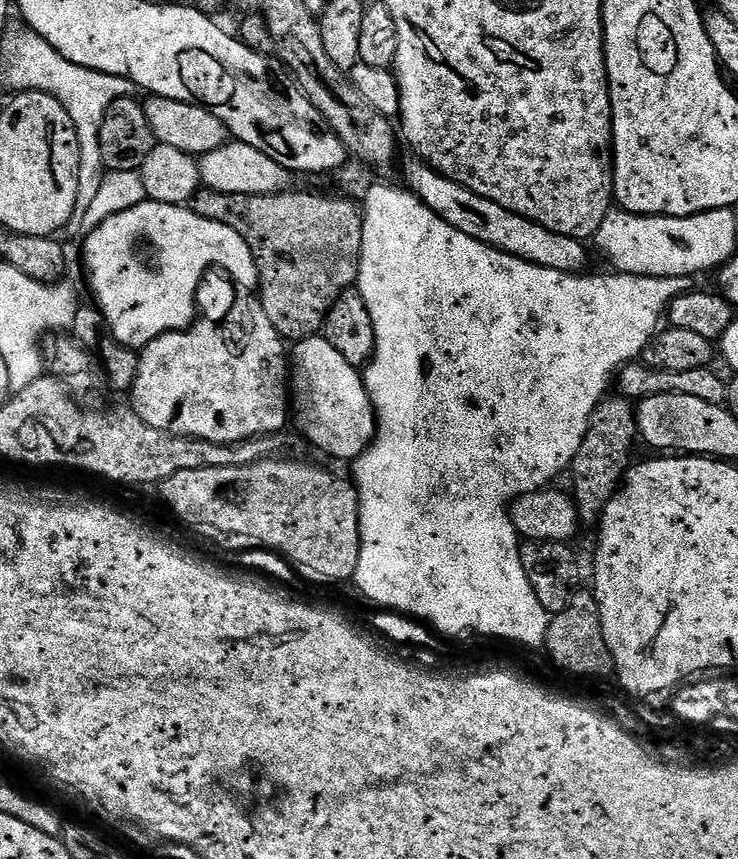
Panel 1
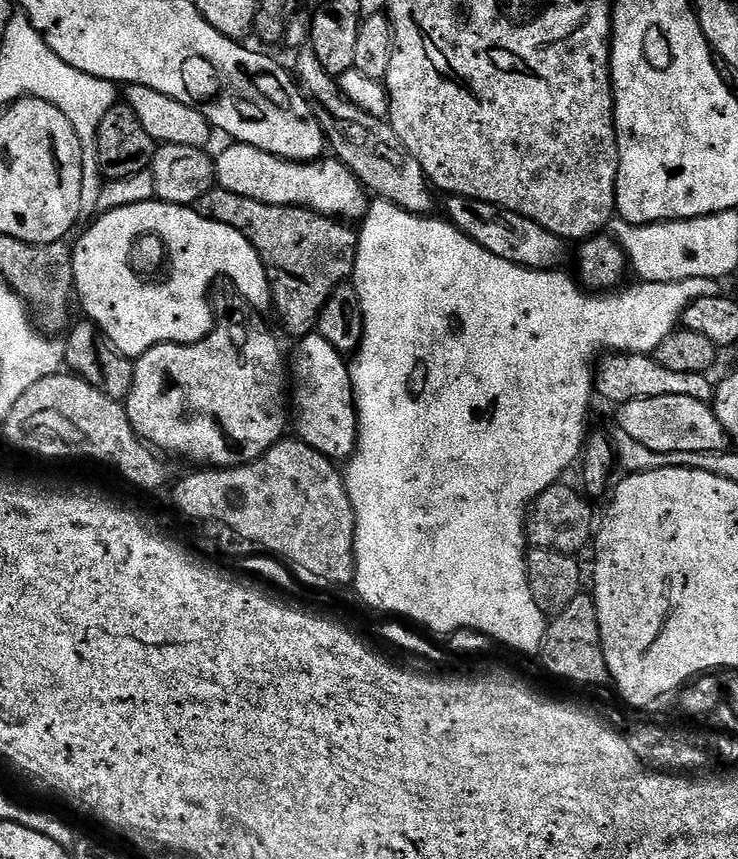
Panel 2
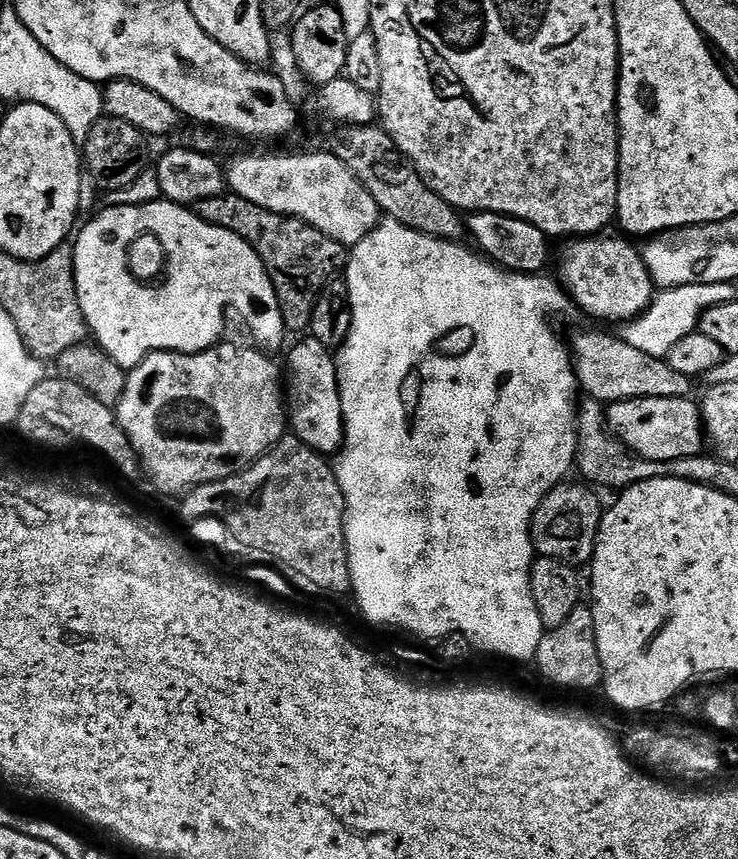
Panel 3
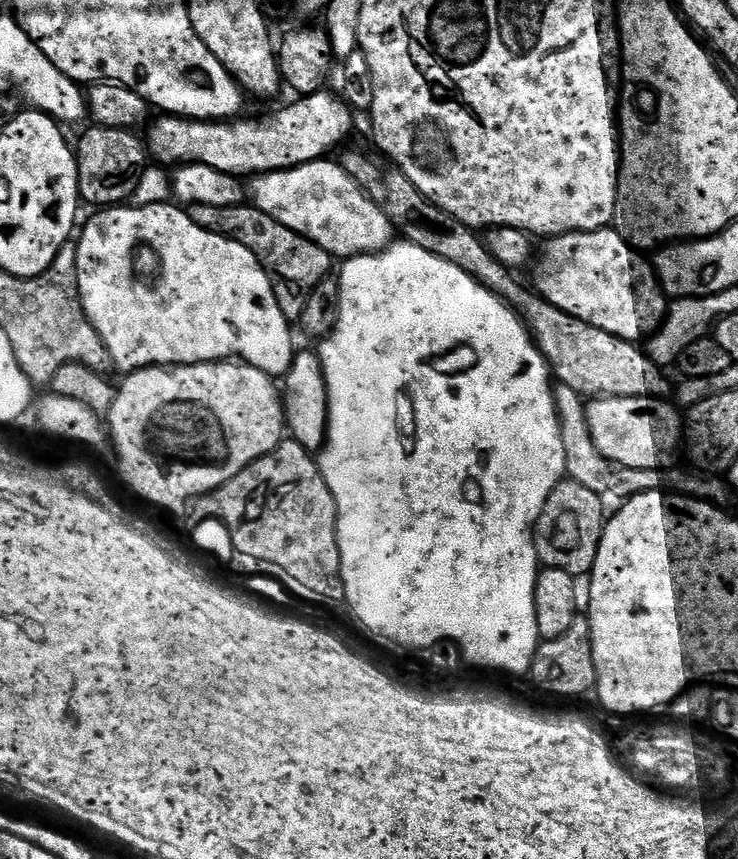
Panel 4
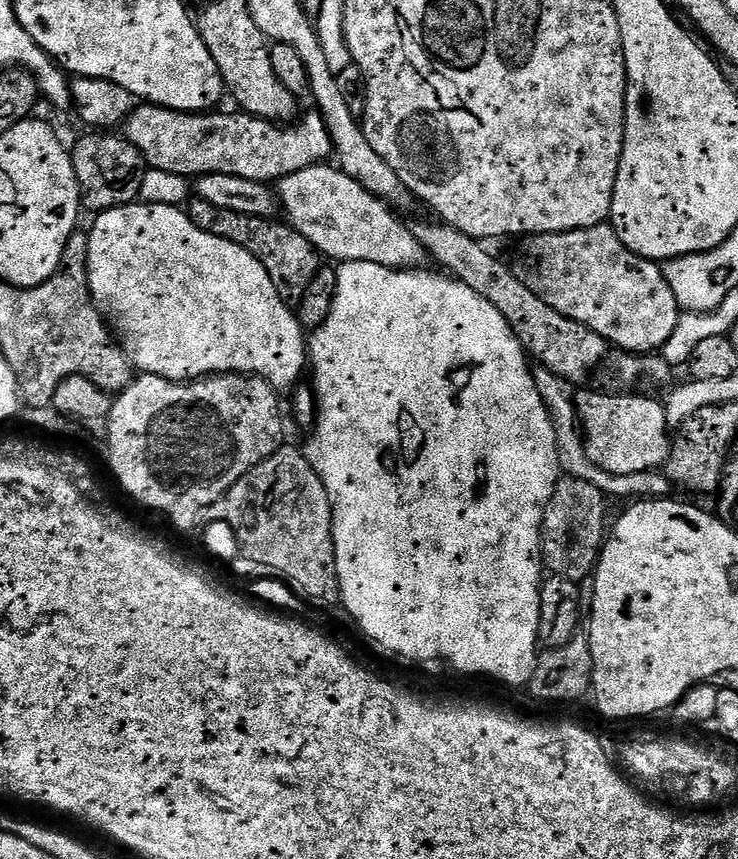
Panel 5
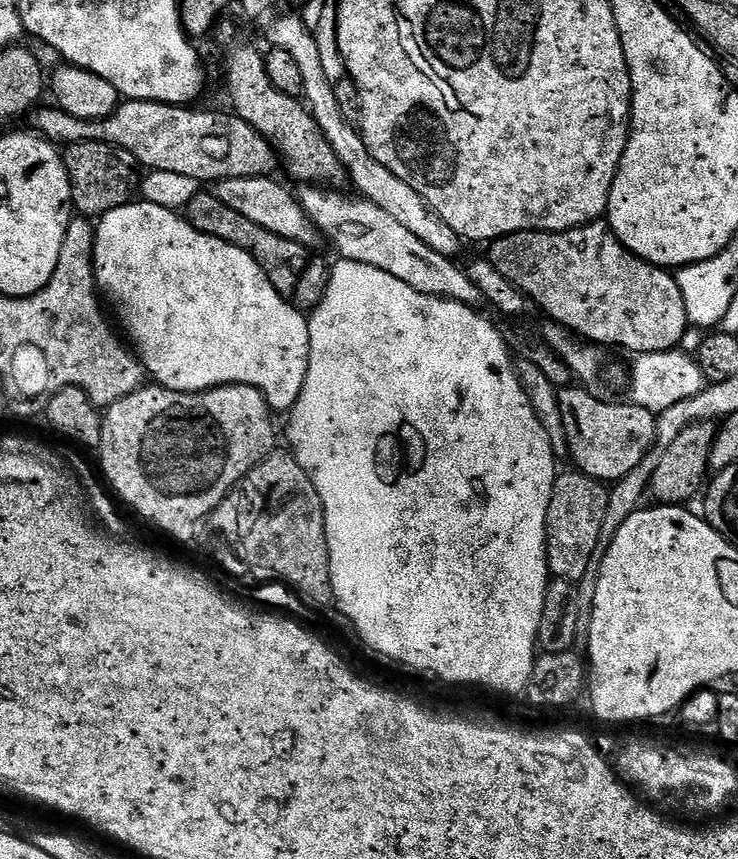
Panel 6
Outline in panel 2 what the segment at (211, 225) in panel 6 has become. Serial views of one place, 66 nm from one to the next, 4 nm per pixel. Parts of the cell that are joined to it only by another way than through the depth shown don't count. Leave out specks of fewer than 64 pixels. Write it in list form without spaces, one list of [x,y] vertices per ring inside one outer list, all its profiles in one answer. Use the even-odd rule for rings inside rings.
[[[214,186],[206,194],[202,194],[202,198],[198,198],[194,205],[196,213],[205,216],[211,220],[222,222],[226,226],[230,226],[234,230],[238,230],[250,242],[250,246],[254,246],[254,250],[258,250],[258,254],[262,258],[264,267],[268,269],[268,281],[272,287],[272,308],[274,312],[280,315],[280,324],[286,331],[292,335],[292,338],[299,338],[316,332],[316,324],[320,321],[320,311],[326,306],[326,302],[330,298],[330,294],[339,284],[345,283],[351,277],[352,271],[356,268],[356,242],[358,232],[355,227],[349,226],[347,223],[341,222],[339,219],[323,216],[321,212],[315,212],[309,208],[298,208],[295,204],[267,204],[260,202],[254,198],[246,198],[242,194],[234,194],[230,190]]]

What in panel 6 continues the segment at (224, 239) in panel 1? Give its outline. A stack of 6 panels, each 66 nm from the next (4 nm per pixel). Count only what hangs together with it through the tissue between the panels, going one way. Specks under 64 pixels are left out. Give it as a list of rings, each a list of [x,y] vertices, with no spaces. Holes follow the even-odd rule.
[[[129,202],[118,206],[114,210],[104,213],[95,225],[96,241],[94,242],[94,262],[92,270],[96,273],[96,287],[105,297],[112,299],[112,308],[120,319],[119,327],[128,331],[127,339],[134,349],[135,355],[144,366],[145,373],[152,376],[157,385],[169,388],[175,392],[205,392],[211,388],[221,388],[223,384],[245,384],[254,386],[266,398],[269,408],[276,414],[287,414],[300,400],[300,395],[306,382],[306,370],[310,362],[310,330],[308,329],[308,316],[289,302],[285,297],[270,286],[270,278],[254,262],[254,258],[246,250],[238,246],[230,246],[213,236],[202,234],[194,230],[183,215],[180,216],[172,208],[163,208],[155,202]]]

